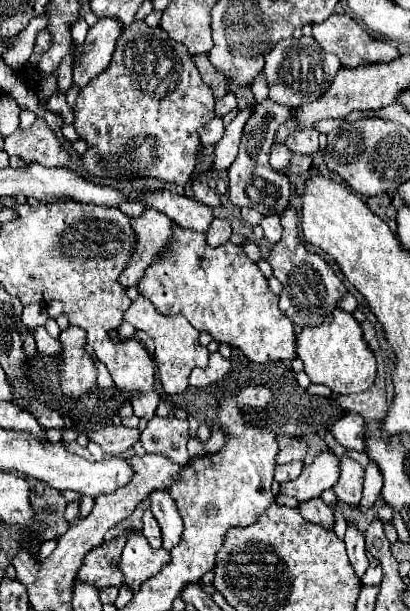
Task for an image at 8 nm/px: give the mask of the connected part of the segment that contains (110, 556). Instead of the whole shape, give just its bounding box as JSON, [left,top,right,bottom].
[78,534,128,590]

